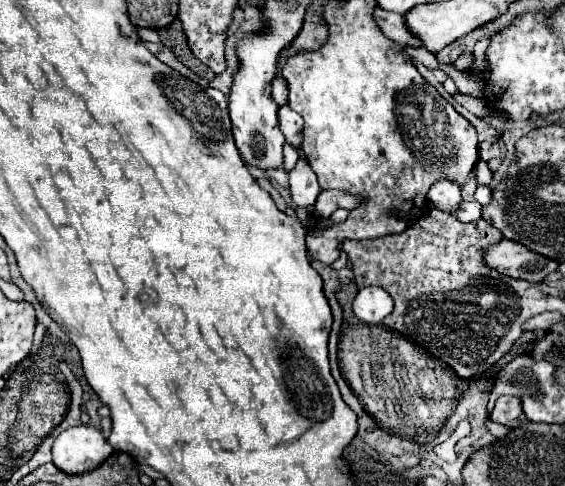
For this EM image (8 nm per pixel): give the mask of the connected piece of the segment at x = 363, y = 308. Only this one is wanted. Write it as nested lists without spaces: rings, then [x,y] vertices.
[[[377,286],[361,288],[353,300],[353,312],[365,324],[381,324],[391,310],[393,310],[391,296]]]

